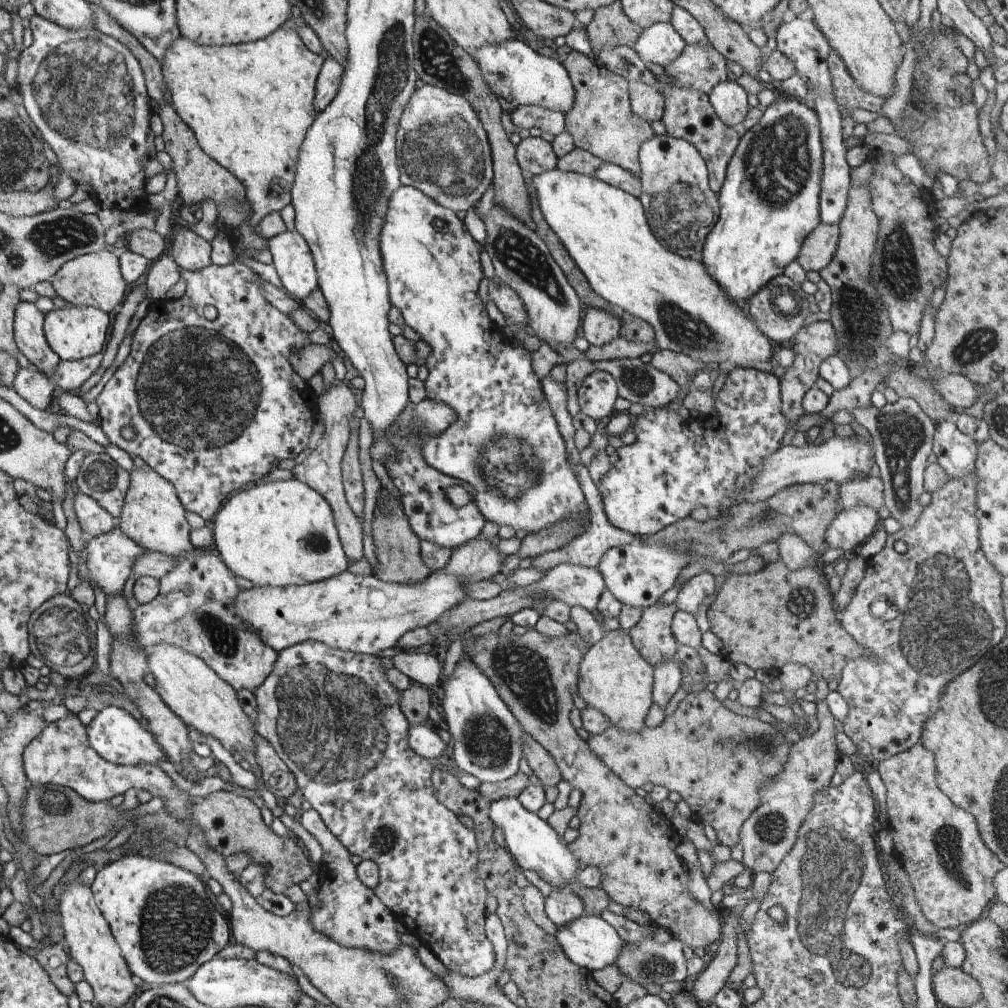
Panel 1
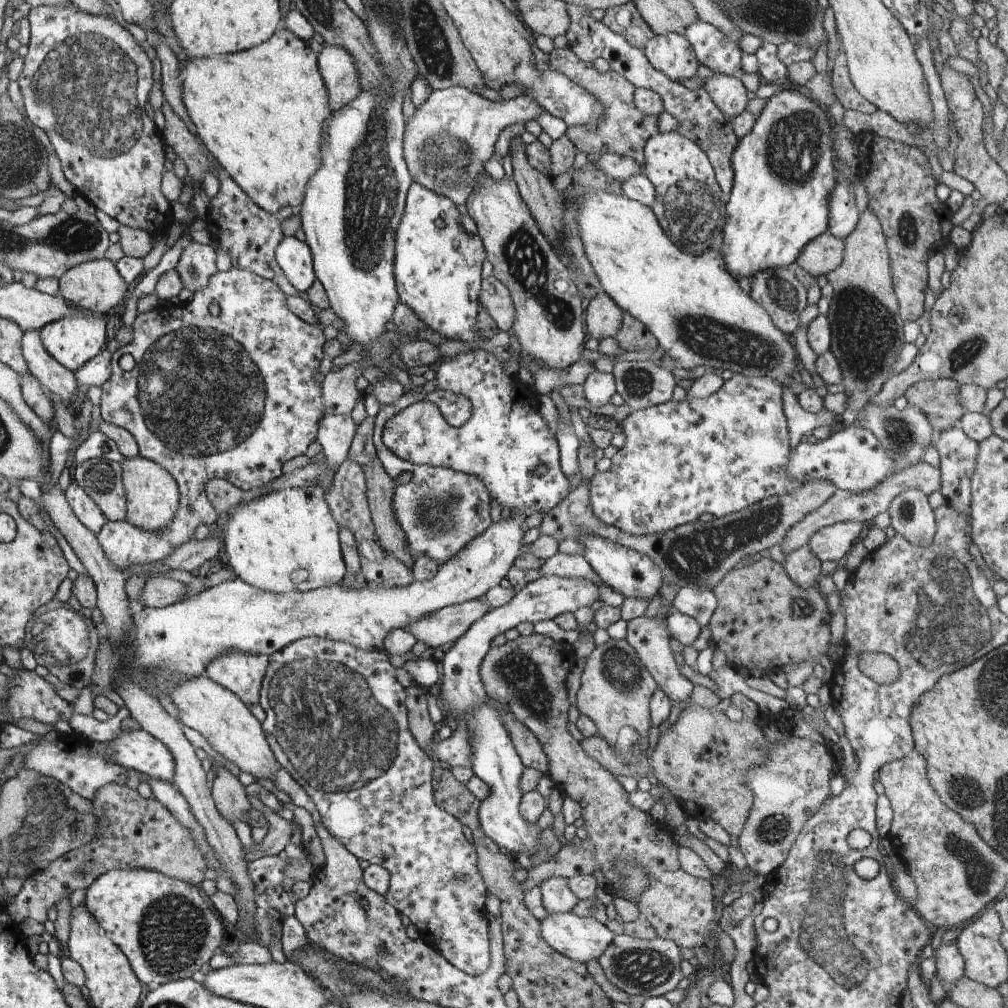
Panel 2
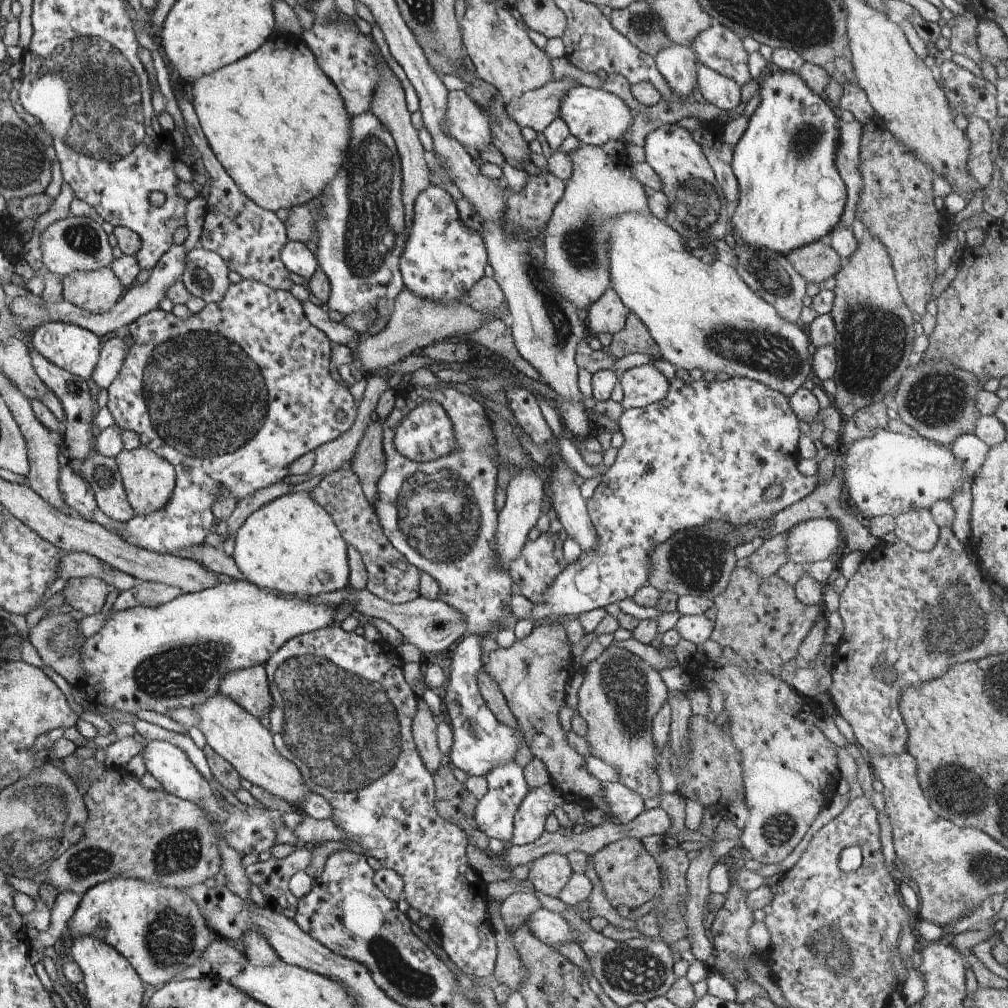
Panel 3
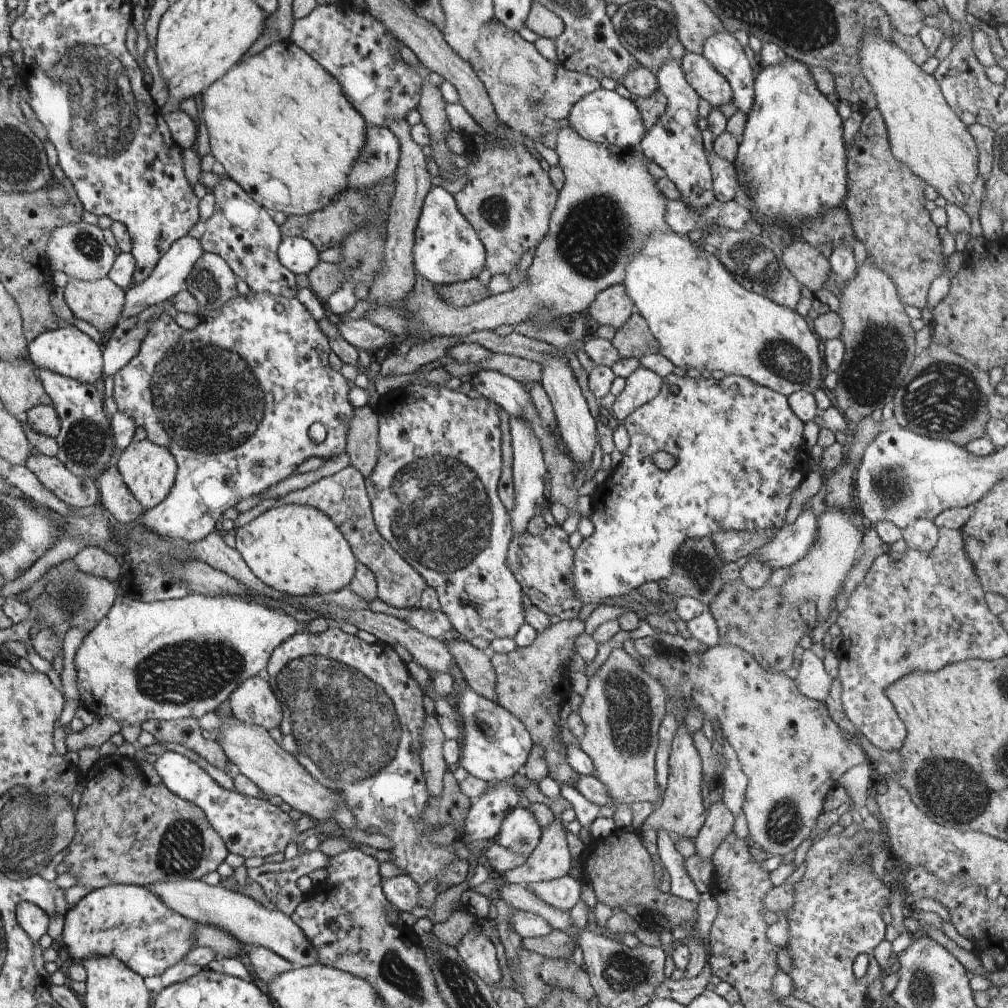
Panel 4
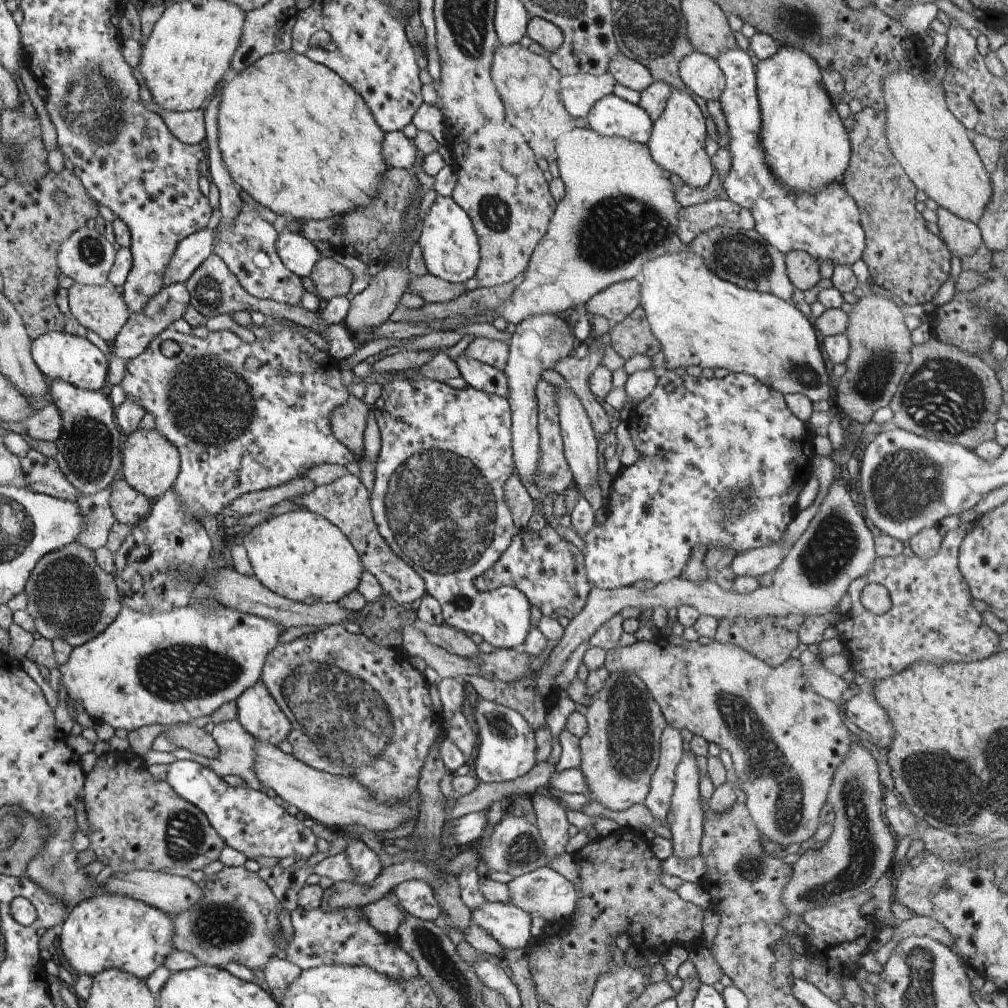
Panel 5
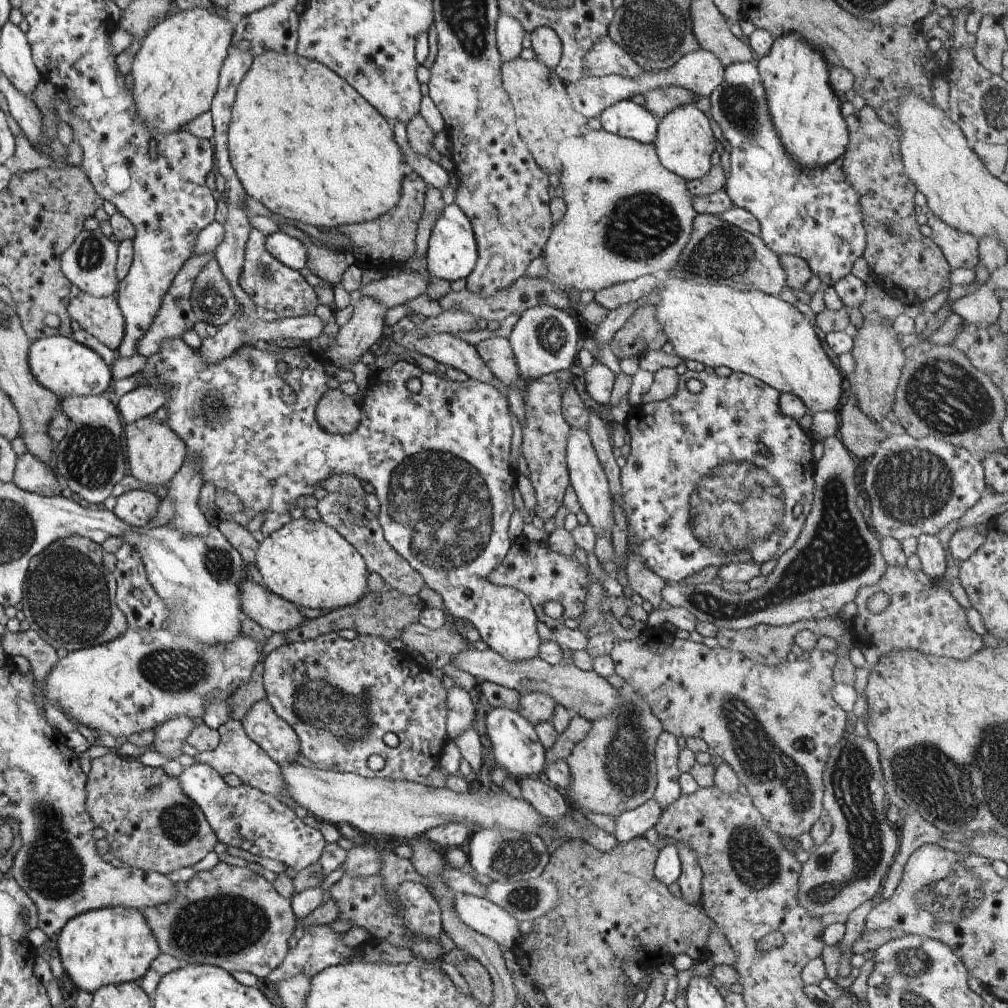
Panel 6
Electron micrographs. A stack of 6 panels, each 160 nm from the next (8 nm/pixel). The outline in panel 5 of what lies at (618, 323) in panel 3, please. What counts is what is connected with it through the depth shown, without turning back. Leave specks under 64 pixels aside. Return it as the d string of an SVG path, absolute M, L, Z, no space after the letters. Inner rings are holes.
M638 278L622 281L594 295L586 304L587 312L609 320L613 328L632 314L641 304L641 284Z

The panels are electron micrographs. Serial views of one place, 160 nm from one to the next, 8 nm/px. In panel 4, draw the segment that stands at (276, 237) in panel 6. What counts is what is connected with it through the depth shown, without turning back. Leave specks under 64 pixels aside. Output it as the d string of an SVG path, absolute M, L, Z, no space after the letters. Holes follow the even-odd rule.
M285 237L278 256L295 275L308 274L321 261L317 247L304 237Z

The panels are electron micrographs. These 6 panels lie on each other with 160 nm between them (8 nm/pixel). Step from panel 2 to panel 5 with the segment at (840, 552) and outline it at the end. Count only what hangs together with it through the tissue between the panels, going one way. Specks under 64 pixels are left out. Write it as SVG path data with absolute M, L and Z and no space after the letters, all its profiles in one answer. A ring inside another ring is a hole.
M780 542L757 549L747 549L736 554L731 562L732 572L737 577L759 578L767 572L774 572L783 561L784 551L780 548Z

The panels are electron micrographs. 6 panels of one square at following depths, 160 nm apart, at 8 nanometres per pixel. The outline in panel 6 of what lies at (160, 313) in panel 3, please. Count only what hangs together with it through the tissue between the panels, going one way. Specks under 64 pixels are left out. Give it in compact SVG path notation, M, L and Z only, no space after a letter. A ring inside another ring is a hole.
M182 338L168 339L161 344L161 349L155 355L152 355L151 357L149 357L148 363L147 363L146 367L142 370L142 372L144 372L144 374L150 375L150 378L148 378L148 380L144 381L142 383L142 385L152 385L152 386L160 385L161 387L166 386L166 389L168 389L170 391L171 399L165 404L165 406L168 407L169 413L170 413L170 417L166 421L166 424L168 426L172 427L183 438L183 441L186 442L187 456L192 457L192 458L198 457L199 460L202 460L202 462L199 462L199 463L201 464L201 471L203 474L203 484L214 483L215 487L217 488L217 492L220 491L222 493L228 492L228 493L235 494L244 504L244 506L245 506L244 512L246 512L246 514L248 514L252 517L258 513L262 513L263 511L266 512L266 514L264 514L264 521L263 521L263 524L260 529L260 531L262 532L262 536L264 536L265 538L270 537L270 535L274 531L277 531L278 529L282 528L285 524L288 524L288 522L290 522L292 520L289 512L290 512L290 510L296 508L296 506L294 505L294 502L296 502L296 500L298 500L298 498L300 498L300 496L306 496L306 494L312 494L314 492L314 489L317 486L320 486L321 482L324 479L327 479L328 477L332 476L332 474L341 474L341 473L346 473L346 474L357 476L360 480L362 480L362 482L368 482L368 483L372 484L372 486L375 490L375 495L377 496L377 499L379 500L379 504L380 504L380 514L377 519L378 519L378 522L380 523L380 526L382 526L383 535L384 535L384 538L388 541L388 544L390 544L390 546L396 552L398 552L398 554L400 554L400 556L403 556L410 563L410 566L412 566L412 568L414 568L414 570L417 570L423 576L424 582L430 588L432 588L432 590L435 590L436 592L438 592L438 594L440 594L440 596L442 596L444 604L445 604L446 613L450 614L450 616L454 617L454 620L456 620L458 627L461 627L461 628L465 628L465 627L469 627L469 626L475 627L476 630L478 630L478 632L480 633L481 639L484 640L484 642L486 642L487 646L490 647L492 650L495 650L498 654L501 654L506 660L509 660L510 662L521 663L521 662L524 662L525 660L535 659L536 657L539 657L539 646L541 645L541 640L540 640L540 637L538 637L538 633L536 632L536 622L538 620L537 620L535 610L533 609L532 603L530 602L530 599L520 589L515 589L514 587L509 587L509 586L498 586L497 584L490 582L490 579L489 579L490 573L492 573L494 569L497 569L498 566L500 566L502 564L502 561L504 560L504 558L506 558L506 555L508 554L510 547L513 545L510 535L508 534L508 529L509 529L509 525L512 520L512 516L514 516L514 512L516 512L515 506L513 505L513 494L514 494L514 489L516 488L517 473L516 473L516 470L510 464L510 460L508 459L508 458L510 458L510 442L511 442L511 438L512 438L512 425L511 425L512 418L510 417L508 409L507 409L506 398L500 393L500 391L498 391L498 389L493 387L490 383L482 382L482 381L479 381L476 379L468 379L468 380L465 380L464 382L453 381L453 380L446 378L444 375L441 375L439 372L427 373L427 372L423 371L418 365L412 364L408 361L399 360L397 362L397 364L394 364L391 367L386 367L386 370L380 370L380 369L376 370L376 376L374 376L374 386L370 386L370 389L368 390L368 394L366 394L364 397L364 403L362 406L362 422L359 422L359 424L361 426L358 426L358 428L356 428L356 430L351 433L332 434L330 431L327 431L325 428L323 428L316 419L317 402L320 401L322 396L324 396L324 394L326 394L326 392L327 392L326 378L328 378L328 376L326 376L326 372L324 372L324 366L322 366L322 362L320 362L320 360L318 360L318 356L314 356L314 354L312 354L312 353L304 354L302 351L303 350L300 348L292 348L292 349L286 350L286 352L284 352L284 354L282 354L282 352L280 352L279 354L273 354L273 352L265 352L263 350L256 349L254 346L252 346L252 347L242 346L242 348L240 348L239 350L236 350L236 352L233 352L233 354L230 355L229 357L226 357L224 360L221 360L220 362L217 362L216 364L212 364L212 363L206 363L205 361L203 362L203 360L201 359L201 356L200 356L199 349L193 350L192 348L188 347L184 343ZM279 360L283 360L288 365L285 375L283 375L283 376L280 376L280 372L278 372L278 366L276 365L276 364L278 364ZM409 378L419 378L420 379L421 390L418 393L411 392L406 387L406 382L408 382ZM202 380L204 380L204 388L206 388L206 390L208 390L208 392L214 392L214 390L216 390L216 392L224 392L224 402L226 402L226 406L228 406L228 410L230 410L230 426L232 426L232 428L230 428L230 436L228 436L228 442L226 442L226 444L224 444L224 450L222 450L222 452L220 452L220 450L216 450L216 448L214 448L214 446L212 446L212 444L200 444L200 440L198 440L198 426L196 426L196 424L194 424L194 420L188 420L188 406L186 406L186 404L184 404L184 400L182 400L182 396L192 396L192 392L198 392L198 388L200 388L200 386L202 386ZM285 383L289 384L290 388L292 388L292 390L296 394L296 400L292 404L286 404L286 403L282 402L282 400L280 399L280 390L282 390L282 386L284 386ZM232 450L234 450L234 472L232 472L232 468L230 468L230 470L228 470L228 468L220 468L220 466L218 466L218 458L216 458L216 454L218 454L218 452L220 452L220 456L224 456L224 452L226 452L226 454L232 454Z

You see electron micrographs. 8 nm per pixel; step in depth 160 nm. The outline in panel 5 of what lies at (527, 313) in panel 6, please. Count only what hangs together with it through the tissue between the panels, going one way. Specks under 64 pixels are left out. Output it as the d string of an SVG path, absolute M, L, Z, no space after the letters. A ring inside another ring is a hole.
M535 314L516 325L509 340L509 357L505 366L507 376L507 401L511 408L512 452L515 473L520 480L533 482L535 468L539 461L538 407L536 388L542 380L541 374L554 369L561 360L573 355L578 346L573 329L568 322L555 314Z

